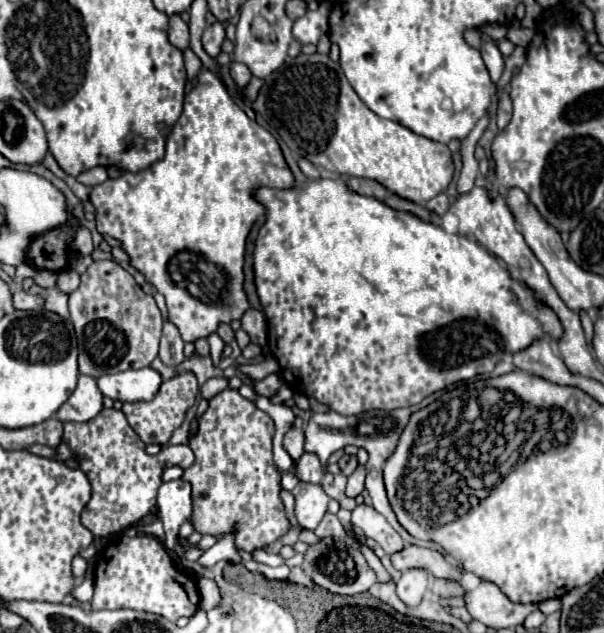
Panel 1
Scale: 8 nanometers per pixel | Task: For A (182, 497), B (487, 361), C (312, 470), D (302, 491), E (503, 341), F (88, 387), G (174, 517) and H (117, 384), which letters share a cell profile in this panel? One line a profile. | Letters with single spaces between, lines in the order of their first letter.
A G
B E
C
D
F
H

